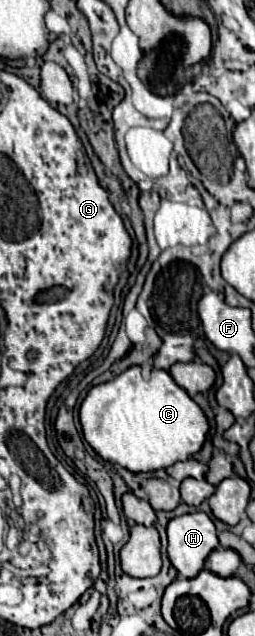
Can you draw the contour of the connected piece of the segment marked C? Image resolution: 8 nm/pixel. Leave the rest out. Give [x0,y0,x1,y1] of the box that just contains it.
[79,365,209,473]

